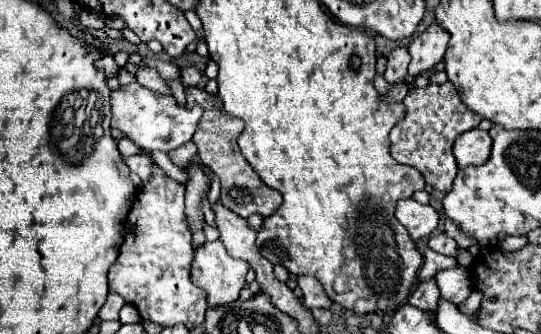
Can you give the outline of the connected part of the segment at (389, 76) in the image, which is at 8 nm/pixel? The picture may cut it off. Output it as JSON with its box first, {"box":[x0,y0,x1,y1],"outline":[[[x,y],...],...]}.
{"box":[385,46,409,82],"outline":[[[405,46],[395,48],[395,50],[389,54],[389,60],[387,60],[385,80],[387,80],[387,82],[401,82],[401,80],[405,80],[407,66],[409,66],[409,50],[407,50]]]}

